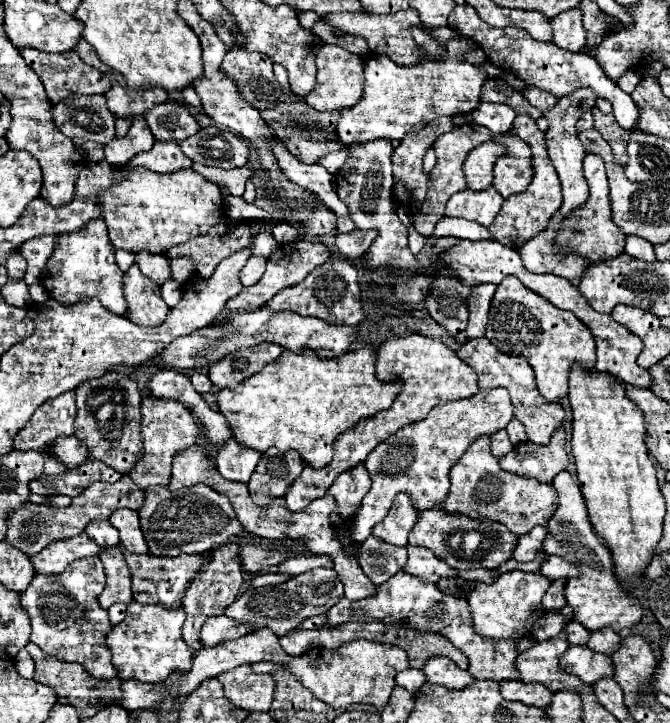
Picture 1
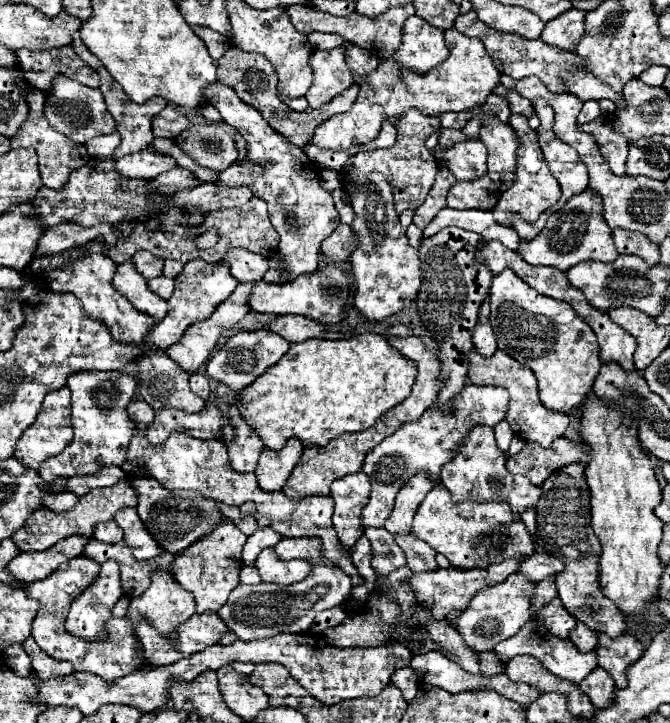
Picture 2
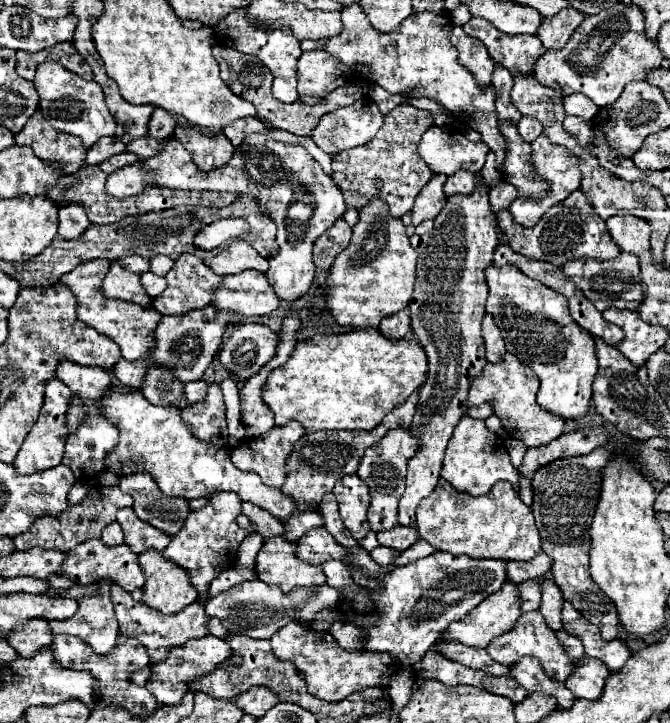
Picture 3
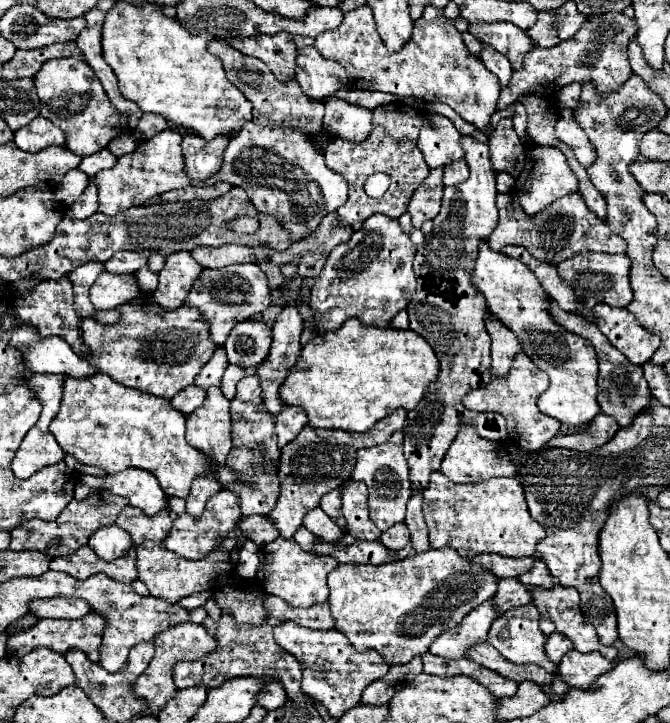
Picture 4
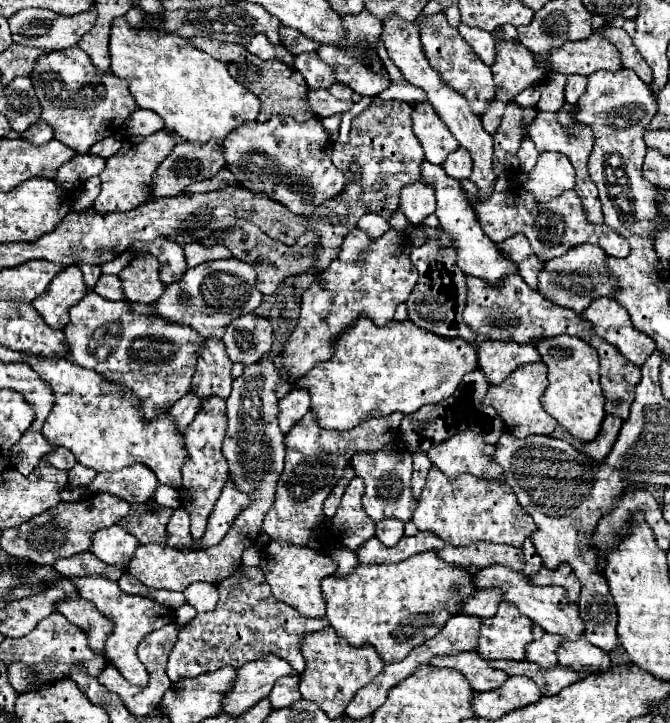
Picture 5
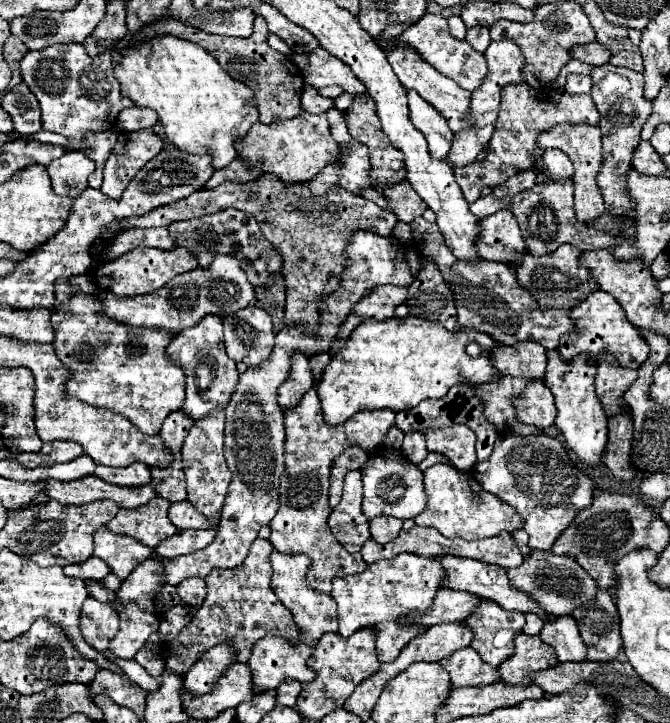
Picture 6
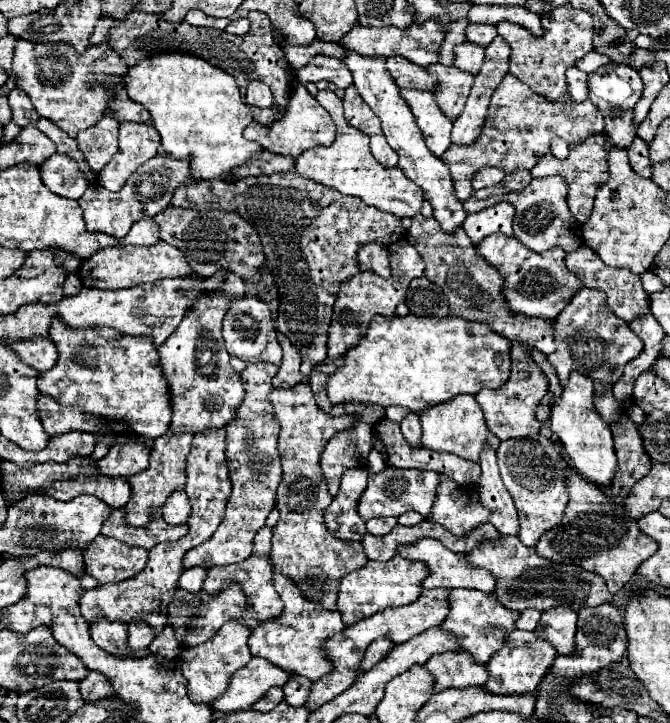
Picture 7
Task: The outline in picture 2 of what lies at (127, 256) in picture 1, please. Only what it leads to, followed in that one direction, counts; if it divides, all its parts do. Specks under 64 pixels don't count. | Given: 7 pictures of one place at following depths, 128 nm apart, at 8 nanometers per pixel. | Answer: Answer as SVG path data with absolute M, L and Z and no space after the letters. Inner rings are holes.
M64 222L58 224L56 228L48 228L44 232L44 236L40 236L40 244L36 248L36 256L50 256L56 252L64 252L72 246L78 244L86 244L88 240L92 240L92 236L104 236L108 244L113 246L117 242L117 238L112 232L112 225L107 223L99 224L99 227L82 228L78 224L72 222Z

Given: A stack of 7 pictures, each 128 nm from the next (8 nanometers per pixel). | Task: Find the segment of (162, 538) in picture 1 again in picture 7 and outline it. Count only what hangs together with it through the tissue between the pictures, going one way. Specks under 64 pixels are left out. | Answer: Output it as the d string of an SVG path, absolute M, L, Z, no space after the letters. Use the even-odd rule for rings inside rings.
M134 438L126 444L112 446L110 452L98 464L100 464L100 472L104 476L128 478L128 476L134 476L136 472L142 472L144 468L148 468L148 456L150 456L150 450L144 448L144 444L140 440Z

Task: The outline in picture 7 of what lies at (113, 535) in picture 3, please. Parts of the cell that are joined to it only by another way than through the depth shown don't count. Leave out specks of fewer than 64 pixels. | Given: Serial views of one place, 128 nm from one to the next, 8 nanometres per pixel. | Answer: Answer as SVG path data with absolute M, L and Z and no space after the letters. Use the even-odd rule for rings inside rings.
M102 534L92 540L84 550L86 572L94 576L100 584L122 582L140 572L148 562L148 550L124 544L114 538L104 538Z

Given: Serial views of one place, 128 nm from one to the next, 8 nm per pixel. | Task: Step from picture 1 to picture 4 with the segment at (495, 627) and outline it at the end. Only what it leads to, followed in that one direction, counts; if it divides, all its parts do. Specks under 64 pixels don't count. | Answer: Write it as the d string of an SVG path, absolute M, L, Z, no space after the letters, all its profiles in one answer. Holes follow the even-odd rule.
M492 600L480 604L480 608L474 608L468 616L464 616L464 620L456 626L456 628L450 628L448 632L442 632L438 636L436 642L432 642L430 646L430 652L436 654L436 656L442 656L442 658L462 658L466 654L468 648L472 648L474 644L480 644L480 642L486 642L486 634L488 634L488 628L492 626L492 620L500 618L500 610L496 610L496 604L492 604Z

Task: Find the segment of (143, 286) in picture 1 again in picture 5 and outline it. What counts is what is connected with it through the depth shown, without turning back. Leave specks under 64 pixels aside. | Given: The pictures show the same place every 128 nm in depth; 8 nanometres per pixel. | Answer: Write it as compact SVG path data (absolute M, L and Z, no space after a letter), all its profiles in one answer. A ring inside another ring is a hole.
M102 274L98 278L98 284L96 284L94 292L98 296L102 296L104 300L112 300L112 302L124 298L124 290L120 288L120 278L112 276L112 274Z

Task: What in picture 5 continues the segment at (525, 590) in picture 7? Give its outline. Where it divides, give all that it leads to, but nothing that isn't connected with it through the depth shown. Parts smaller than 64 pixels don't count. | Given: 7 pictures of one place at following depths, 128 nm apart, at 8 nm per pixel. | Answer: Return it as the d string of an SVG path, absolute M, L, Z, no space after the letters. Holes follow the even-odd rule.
M560 564L558 570L548 570L546 566L542 566L540 572L530 578L530 582L538 586L562 586L566 588L568 600L572 602L576 602L580 596L580 582L568 564Z

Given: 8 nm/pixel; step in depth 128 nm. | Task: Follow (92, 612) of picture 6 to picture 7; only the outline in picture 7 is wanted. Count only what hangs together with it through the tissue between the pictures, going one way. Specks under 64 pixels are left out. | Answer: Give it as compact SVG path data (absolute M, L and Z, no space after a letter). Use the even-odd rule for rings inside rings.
M96 620L96 624L90 624L90 638L106 652L116 654L128 652L126 638L128 638L128 624L124 622L110 622L110 620Z

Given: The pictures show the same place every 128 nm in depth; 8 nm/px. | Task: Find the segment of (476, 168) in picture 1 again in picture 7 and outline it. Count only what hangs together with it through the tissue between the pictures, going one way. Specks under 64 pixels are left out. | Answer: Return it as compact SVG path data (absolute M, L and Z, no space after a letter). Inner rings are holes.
M402 90L400 92L408 102L416 124L420 126L424 140L434 156L442 156L450 148L450 130L452 122L438 108L434 96L422 90Z

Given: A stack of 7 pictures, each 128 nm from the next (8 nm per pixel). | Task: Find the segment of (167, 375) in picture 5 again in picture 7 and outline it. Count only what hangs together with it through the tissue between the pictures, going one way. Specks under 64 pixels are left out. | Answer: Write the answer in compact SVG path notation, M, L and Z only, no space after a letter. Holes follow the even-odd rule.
M68 274L66 282L64 282L64 296L74 296L78 294L82 288L82 282L78 278L78 274ZM58 316L50 324L50 338L58 348L58 362L38 378L38 390L62 406L78 406L96 416L126 422L144 438L158 438L168 430L172 404L160 358L148 336L124 336L114 328L72 328Z

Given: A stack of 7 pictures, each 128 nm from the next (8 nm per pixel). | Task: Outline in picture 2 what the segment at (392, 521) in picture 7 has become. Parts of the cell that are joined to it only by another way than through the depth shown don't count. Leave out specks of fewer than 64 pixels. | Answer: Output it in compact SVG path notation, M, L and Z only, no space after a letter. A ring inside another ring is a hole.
M414 534L396 536L396 544L404 550L406 560L408 560L408 568L412 572L432 572L438 568L436 552L428 544L424 544L422 540L418 540Z

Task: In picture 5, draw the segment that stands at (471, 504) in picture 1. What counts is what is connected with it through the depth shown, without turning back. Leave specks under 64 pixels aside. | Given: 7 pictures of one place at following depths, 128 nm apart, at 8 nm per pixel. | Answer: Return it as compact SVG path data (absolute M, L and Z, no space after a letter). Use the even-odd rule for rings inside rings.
M464 430L430 448L428 458L448 478L456 478L466 472L478 478L500 478L502 472L494 472L496 464L492 460L492 450L496 448L486 444L480 434Z

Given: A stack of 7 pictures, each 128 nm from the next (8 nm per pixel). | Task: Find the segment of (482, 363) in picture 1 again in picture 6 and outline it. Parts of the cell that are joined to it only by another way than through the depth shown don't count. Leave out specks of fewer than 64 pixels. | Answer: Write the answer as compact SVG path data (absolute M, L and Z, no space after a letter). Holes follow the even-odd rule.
M530 380L524 392L512 400L512 406L516 408L516 416L522 424L536 426L540 430L546 430L554 424L554 396L542 380Z

